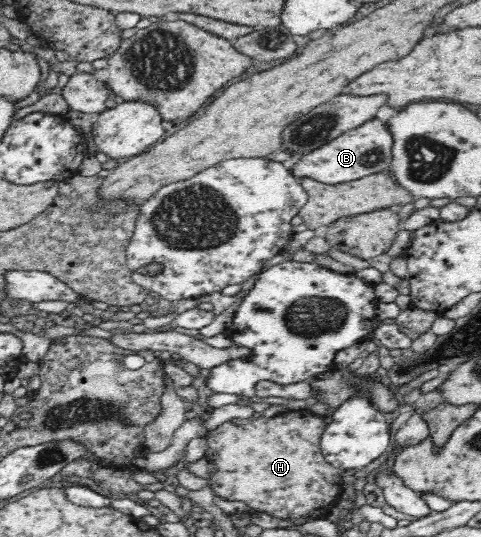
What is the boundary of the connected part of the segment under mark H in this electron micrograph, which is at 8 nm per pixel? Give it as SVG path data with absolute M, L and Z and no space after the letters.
M307 408L289 410L275 418L251 417L241 421L227 420L208 430L203 436L207 441L206 457L213 463L210 483L215 494L245 504L249 514L265 513L281 521L325 516L343 499L341 473L343 468L333 466L321 450L320 440L327 428L324 417L314 415Z

